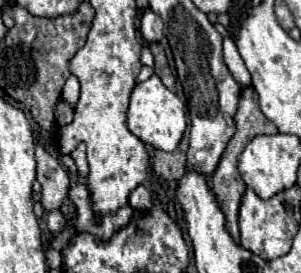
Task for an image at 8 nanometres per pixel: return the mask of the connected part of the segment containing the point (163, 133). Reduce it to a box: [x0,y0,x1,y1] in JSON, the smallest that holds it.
[126,75,186,151]

